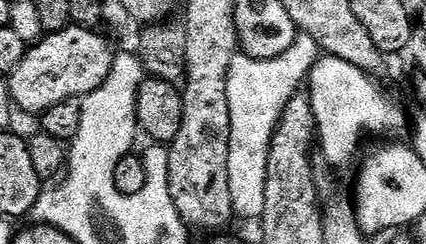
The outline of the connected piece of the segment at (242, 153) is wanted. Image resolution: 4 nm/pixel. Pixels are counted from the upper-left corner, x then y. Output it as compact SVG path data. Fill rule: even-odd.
M304 34L296 35L294 44L290 45L286 49L285 53L282 53L281 56L271 58L268 61L259 61L256 58L251 58L244 54L236 55L234 60L232 60L227 73L226 78L226 100L229 102L229 112L230 112L230 146L229 146L229 161L226 165L227 171L229 172L229 190L230 190L230 202L231 202L231 211L239 219L239 217L245 220L259 220L262 216L263 207L265 205L265 182L267 174L267 164L268 164L268 154L269 148L271 147L272 137L275 134L276 128L279 126L280 117L283 114L285 108L288 106L289 100L292 98L295 93L298 93L298 90L302 87L300 86L301 82L303 83L308 79L308 76L311 73L312 67L315 66L316 61L321 56L321 51L316 41L312 37L309 37Z

